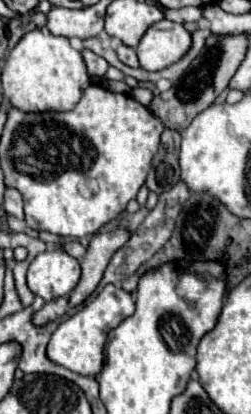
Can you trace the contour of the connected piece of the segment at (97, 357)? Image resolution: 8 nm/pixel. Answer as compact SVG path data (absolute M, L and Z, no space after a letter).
M107 285L93 301L85 303L73 317L59 323L47 345L47 357L55 361L55 365L71 369L79 375L97 377L103 367L103 347L109 331L117 327L123 319L127 319L133 311L135 311L133 295L123 291L121 287Z

